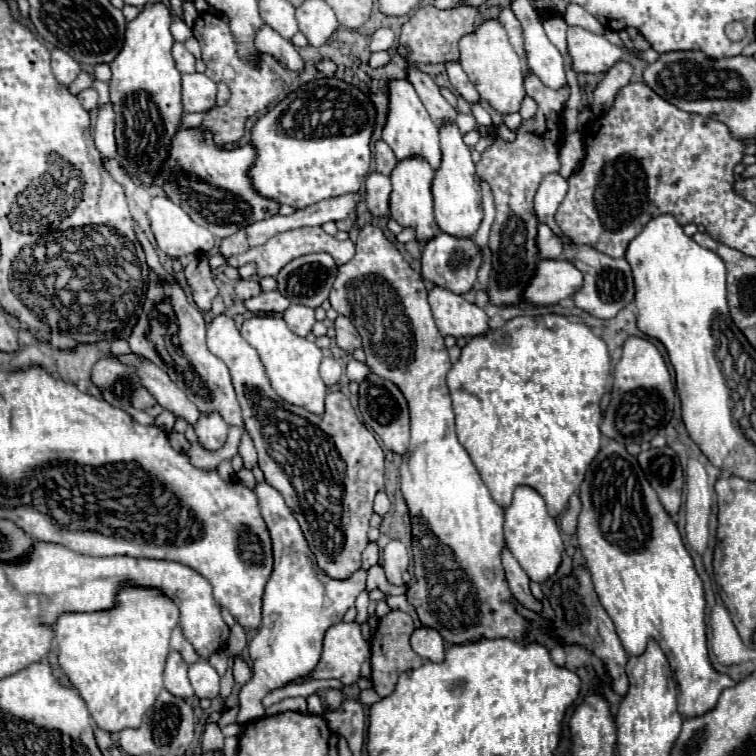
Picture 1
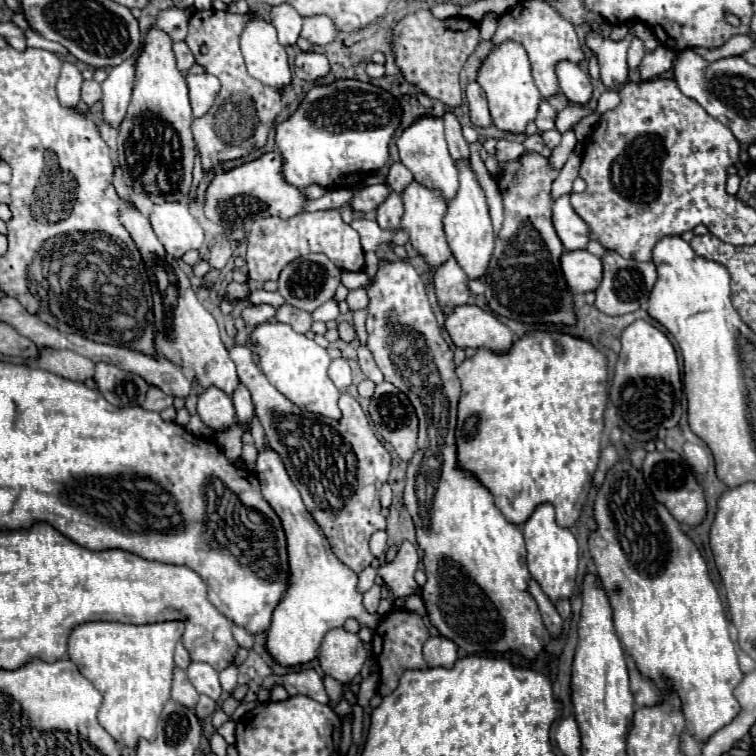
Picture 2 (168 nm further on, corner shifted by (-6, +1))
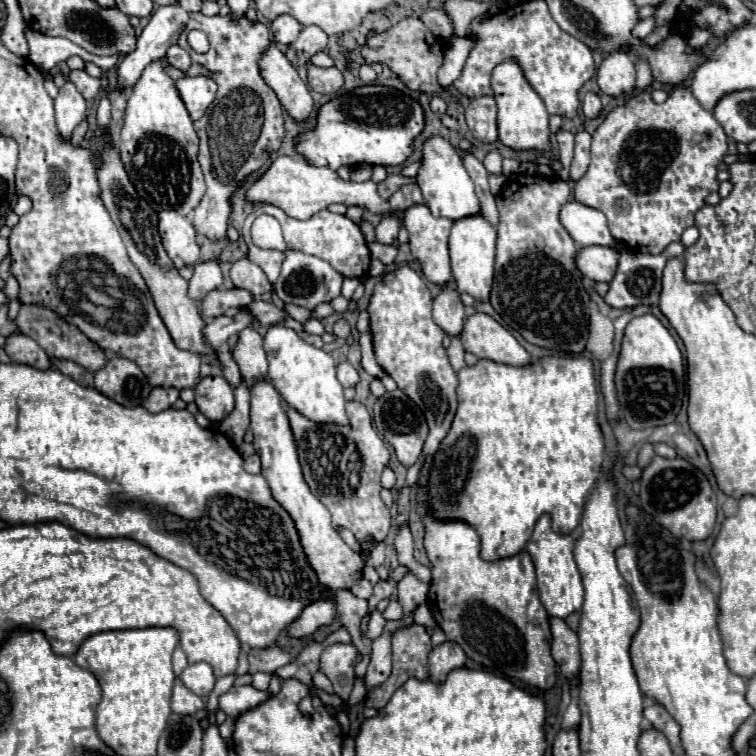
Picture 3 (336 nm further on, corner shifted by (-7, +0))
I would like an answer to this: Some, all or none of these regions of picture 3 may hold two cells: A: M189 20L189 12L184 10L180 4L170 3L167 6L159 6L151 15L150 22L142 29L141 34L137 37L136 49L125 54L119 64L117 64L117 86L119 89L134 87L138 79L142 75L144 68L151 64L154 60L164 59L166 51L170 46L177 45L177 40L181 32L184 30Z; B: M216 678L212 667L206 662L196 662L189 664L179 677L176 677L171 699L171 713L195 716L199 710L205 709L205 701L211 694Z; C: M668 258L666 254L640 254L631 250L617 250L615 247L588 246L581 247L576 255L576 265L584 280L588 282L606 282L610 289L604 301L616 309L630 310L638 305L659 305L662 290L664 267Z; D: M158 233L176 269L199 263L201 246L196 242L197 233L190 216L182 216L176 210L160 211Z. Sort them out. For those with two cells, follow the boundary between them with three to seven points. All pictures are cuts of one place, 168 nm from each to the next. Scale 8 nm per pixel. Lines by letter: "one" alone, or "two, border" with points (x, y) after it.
A: one
B: two, border (179, 677), (189, 689), (205, 699)
C: two, border (619, 250), (615, 274), (610, 282)
D: one

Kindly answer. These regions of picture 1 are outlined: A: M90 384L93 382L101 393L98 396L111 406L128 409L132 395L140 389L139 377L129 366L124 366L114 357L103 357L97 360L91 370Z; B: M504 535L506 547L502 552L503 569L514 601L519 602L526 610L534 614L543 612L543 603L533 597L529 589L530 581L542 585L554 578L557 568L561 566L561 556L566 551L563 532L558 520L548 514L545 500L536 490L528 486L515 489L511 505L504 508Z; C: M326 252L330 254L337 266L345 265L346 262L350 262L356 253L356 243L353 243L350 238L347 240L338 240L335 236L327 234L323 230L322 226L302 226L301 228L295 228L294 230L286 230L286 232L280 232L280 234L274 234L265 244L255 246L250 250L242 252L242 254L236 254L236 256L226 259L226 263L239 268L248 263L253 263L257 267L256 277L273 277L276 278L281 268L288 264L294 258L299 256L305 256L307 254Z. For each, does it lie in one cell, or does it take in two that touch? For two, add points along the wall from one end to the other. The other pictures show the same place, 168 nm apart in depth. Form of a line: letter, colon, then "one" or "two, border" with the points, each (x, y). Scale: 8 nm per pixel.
A: one
B: two, border (505, 547), (516, 559), (530, 580)
C: one

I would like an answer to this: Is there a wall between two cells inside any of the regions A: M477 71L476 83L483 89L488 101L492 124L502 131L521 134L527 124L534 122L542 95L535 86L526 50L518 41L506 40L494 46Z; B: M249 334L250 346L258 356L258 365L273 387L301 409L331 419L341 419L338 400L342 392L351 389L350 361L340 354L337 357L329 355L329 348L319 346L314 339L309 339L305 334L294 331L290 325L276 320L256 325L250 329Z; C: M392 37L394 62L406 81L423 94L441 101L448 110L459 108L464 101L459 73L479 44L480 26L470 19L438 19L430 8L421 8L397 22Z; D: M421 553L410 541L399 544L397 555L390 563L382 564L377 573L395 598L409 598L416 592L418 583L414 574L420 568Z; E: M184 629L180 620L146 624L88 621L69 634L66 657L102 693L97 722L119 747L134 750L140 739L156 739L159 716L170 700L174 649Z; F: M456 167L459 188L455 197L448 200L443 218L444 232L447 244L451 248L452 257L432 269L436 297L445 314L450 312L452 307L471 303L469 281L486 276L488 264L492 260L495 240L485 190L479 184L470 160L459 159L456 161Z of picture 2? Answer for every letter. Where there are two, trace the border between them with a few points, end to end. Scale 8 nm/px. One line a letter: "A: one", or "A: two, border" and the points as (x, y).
A: one
B: two, border (333, 356), (328, 364), (326, 373), (340, 393)
C: one
D: one
E: one
F: two, border (452, 255), (460, 267), (470, 279)

